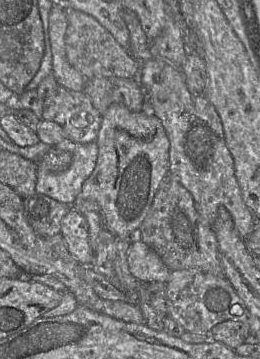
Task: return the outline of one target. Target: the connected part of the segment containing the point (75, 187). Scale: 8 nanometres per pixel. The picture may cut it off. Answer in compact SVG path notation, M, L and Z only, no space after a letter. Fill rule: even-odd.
M64 139L55 145L73 156L70 167L61 173L52 173L43 166L37 170L35 190L66 205L72 206L81 192L84 182L95 169L98 157L97 141L76 143Z

